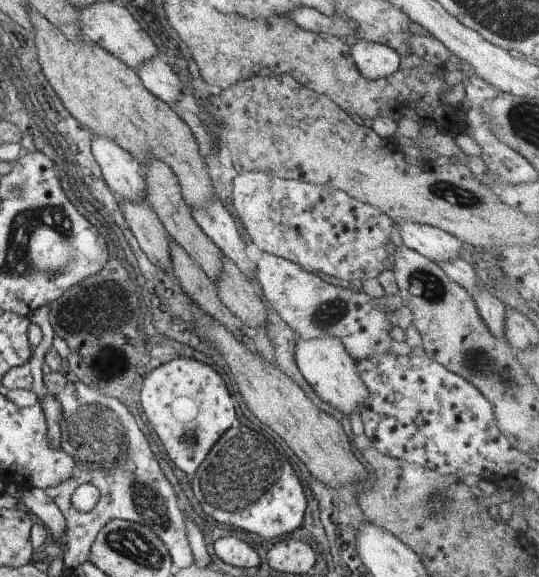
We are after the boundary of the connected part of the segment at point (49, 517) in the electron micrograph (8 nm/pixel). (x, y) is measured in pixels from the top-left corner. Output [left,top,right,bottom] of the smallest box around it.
[21,487,65,538]

